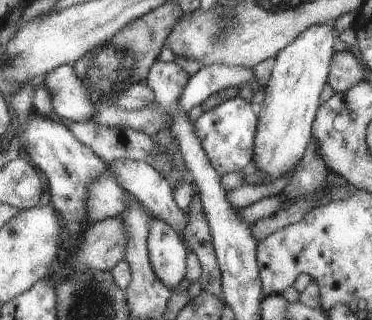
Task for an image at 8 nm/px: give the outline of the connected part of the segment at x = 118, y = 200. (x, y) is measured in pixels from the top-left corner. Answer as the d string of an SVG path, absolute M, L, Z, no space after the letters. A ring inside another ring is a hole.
M109 166L90 186L87 209L90 222L98 222L108 217L118 217L129 208L131 196L121 188Z

